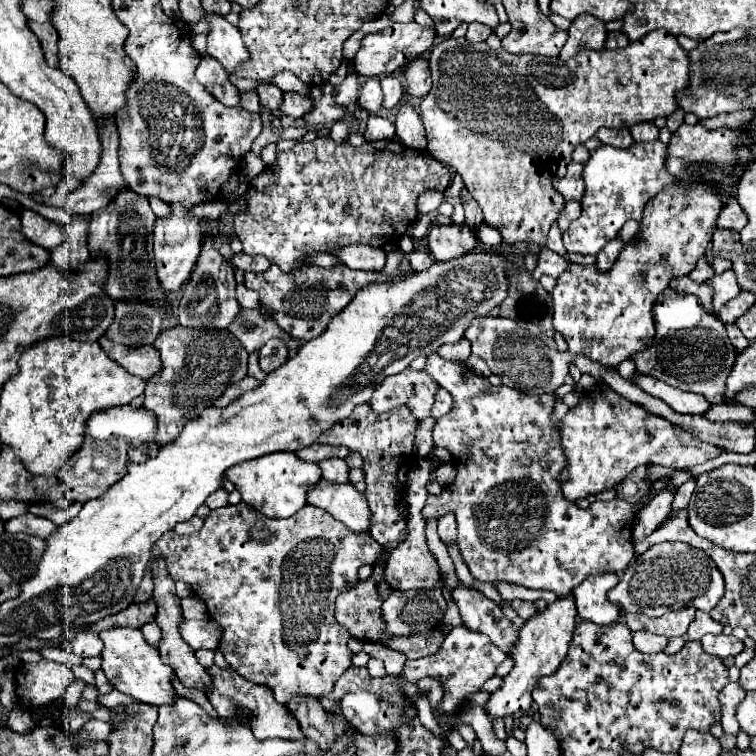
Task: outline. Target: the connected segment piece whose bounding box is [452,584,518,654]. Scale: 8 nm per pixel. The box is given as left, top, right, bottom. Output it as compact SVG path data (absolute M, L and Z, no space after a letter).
M460 584L452 596L460 608L460 616L466 628L486 634L490 642L506 654L512 652L512 646L518 638L518 628L502 614L502 608L494 600L464 584Z

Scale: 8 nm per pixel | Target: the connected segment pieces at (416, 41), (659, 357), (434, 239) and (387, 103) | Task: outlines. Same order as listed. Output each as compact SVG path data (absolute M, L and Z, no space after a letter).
M394 22L392 26L374 32L374 34L366 34L362 40L362 46L358 50L358 54L354 56L354 68L360 76L380 76L380 74L392 74L394 70L402 68L406 60L410 60L414 54L424 54L430 50L430 46L436 40L436 30L432 26L422 26L418 22Z
M672 292L666 296L670 298L662 298L662 302L656 304L656 336L652 346L644 356L632 356L636 370L680 390L698 392L706 396L710 404L722 404L726 378L736 360L736 350L728 342L724 324L716 314L708 314L692 294Z
M434 224L428 232L428 248L436 260L452 260L478 246L476 228L468 224Z
M386 76L380 82L382 82L382 90L384 90L384 108L398 106L402 102L402 96L404 96L402 82L396 76Z

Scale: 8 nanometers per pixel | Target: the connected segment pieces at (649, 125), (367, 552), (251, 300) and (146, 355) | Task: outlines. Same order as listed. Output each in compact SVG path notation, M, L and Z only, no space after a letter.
M638 122L636 126L630 126L630 132L636 142L650 142L658 138L658 128L654 122Z
M244 502L236 504L236 506L224 506L224 508L216 508L212 510L206 520L204 520L204 526L200 532L194 532L194 534L176 534L174 530L170 530L168 534L164 534L152 548L152 558L166 558L166 564L168 564L168 572L174 580L182 580L186 582L192 592L204 600L206 608L208 608L208 616L222 628L222 638L220 638L220 652L224 654L226 662L240 674L244 676L246 680L250 682L256 682L256 684L262 684L262 686L268 686L276 698L276 702L280 704L288 704L296 694L304 694L304 696L312 696L312 698L322 698L324 694L330 694L332 686L336 684L336 680L344 674L344 670L348 670L350 666L350 658L352 658L352 652L348 650L346 642L350 638L348 630L344 626L340 626L334 618L334 602L336 598L350 590L352 586L356 586L358 582L358 568L362 564L374 564L376 558L380 554L380 546L376 546L376 542L372 542L372 536L370 534L356 534L352 530L348 530L340 520L334 520L328 512L320 510L318 506L304 506L298 514L294 514L292 518L284 518L284 520L274 520L274 518L264 518L258 510L252 510L250 506L244 506Z
M238 284L238 286L236 286L236 300L240 302L242 308L258 308L258 310L262 310L264 314L268 314L268 312L264 310L264 306L260 306L258 294L256 294L254 290L248 290L244 284Z
M100 338L100 346L104 352L116 360L122 368L126 368L130 374L148 380L152 374L160 372L160 352L154 346L122 346L114 344L106 338Z

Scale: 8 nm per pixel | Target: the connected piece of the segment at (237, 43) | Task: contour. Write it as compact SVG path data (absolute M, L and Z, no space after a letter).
M206 14L204 18L210 24L208 30L208 54L214 56L226 70L228 74L234 72L234 68L248 60L248 50L242 42L240 30L232 26L222 14Z

